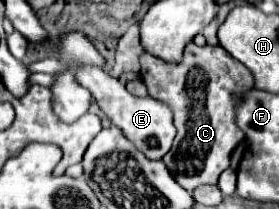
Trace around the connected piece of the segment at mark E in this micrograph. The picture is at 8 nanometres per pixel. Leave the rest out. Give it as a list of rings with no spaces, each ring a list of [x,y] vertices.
[[[83,66],[77,72],[77,80],[81,86],[85,86],[93,94],[95,102],[99,104],[101,112],[109,118],[109,122],[113,126],[117,126],[123,132],[123,136],[137,150],[141,150],[149,160],[161,160],[169,152],[173,138],[175,138],[175,126],[173,126],[171,108],[167,104],[161,104],[159,100],[155,100],[151,96],[137,98],[137,96],[129,94],[123,82],[119,82],[117,78],[111,78],[101,68],[91,68],[91,66],[85,68]]]

